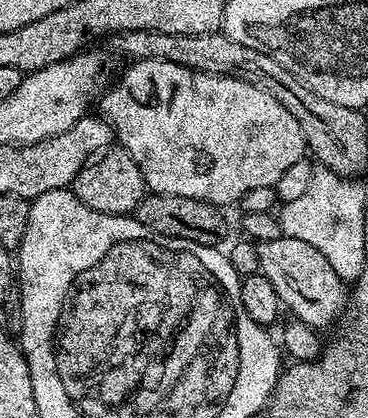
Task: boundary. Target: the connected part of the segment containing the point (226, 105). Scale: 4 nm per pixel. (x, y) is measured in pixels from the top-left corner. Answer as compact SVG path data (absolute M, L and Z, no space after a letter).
M137 61L129 66L129 69L124 73L124 78L108 94L105 92L99 98L99 101L101 100L99 112L103 119L112 126L119 148L126 150L130 159L134 159L134 163L138 163L138 171L142 171L145 186L153 194L165 193L175 197L198 199L217 207L235 206L247 192L257 190L258 187L274 187L278 183L278 179L282 179L282 175L286 175L286 170L291 165L305 160L304 136L294 115L290 115L290 111L286 111L286 107L282 107L282 103L278 103L278 99L266 95L266 91L262 91L257 85L241 81L239 77L219 77L213 73L199 73L190 67L182 67L178 63L166 63L165 61Z

